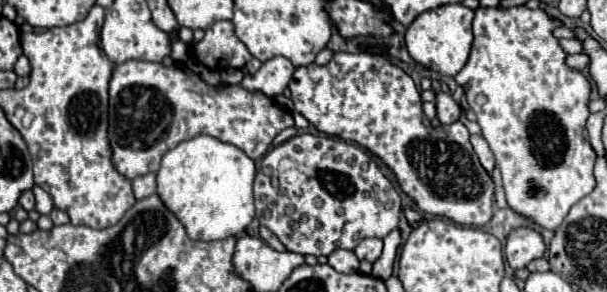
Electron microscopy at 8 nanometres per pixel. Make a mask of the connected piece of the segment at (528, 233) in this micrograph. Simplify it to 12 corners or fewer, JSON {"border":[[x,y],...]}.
{"border":[[514,228],[504,248],[508,264],[524,268],[546,244],[532,228]]}

